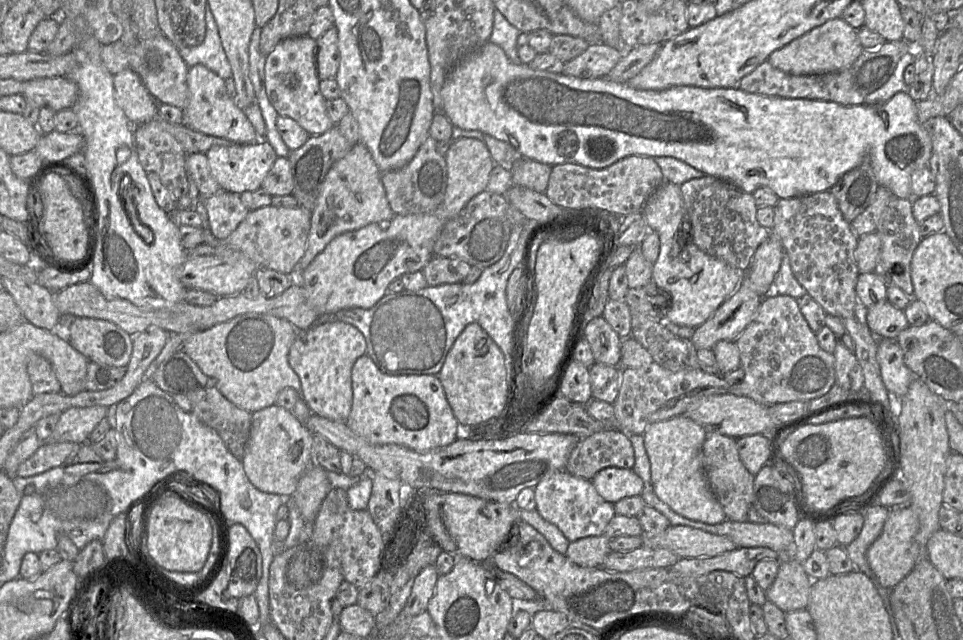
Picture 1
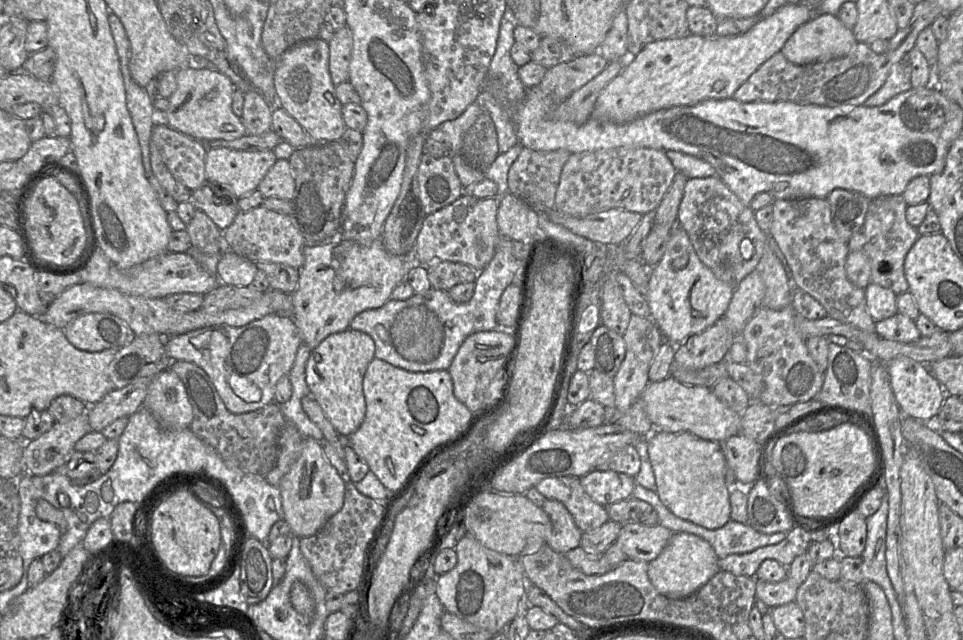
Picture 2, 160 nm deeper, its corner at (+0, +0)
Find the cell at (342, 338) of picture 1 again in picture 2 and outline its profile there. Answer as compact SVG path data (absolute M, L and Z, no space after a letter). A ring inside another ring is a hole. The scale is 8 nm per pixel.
M346 329L327 336L311 350L306 362L306 383L312 397L341 437L349 437L362 424L366 403L363 394L363 377L373 360L375 344L366 333Z

